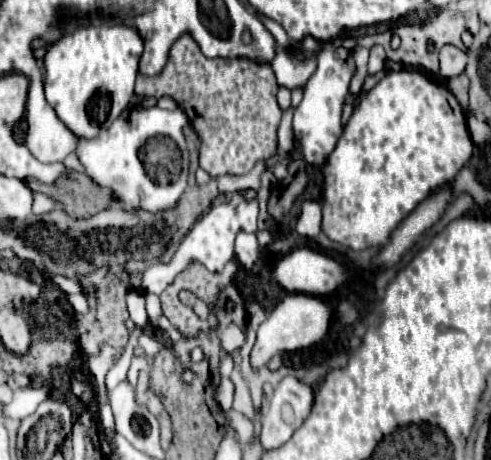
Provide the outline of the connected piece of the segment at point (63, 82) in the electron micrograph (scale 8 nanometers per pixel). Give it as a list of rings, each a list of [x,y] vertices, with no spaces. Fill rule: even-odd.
[[[100,24],[100,26],[82,26],[82,28],[78,28],[76,32],[72,32],[72,34],[64,34],[56,44],[52,44],[50,48],[48,48],[48,54],[46,54],[46,58],[44,58],[44,66],[46,66],[46,78],[48,78],[48,82],[44,84],[44,90],[46,90],[46,100],[48,100],[48,104],[56,110],[56,114],[58,114],[58,118],[78,136],[78,138],[94,138],[96,134],[98,134],[98,130],[102,128],[102,126],[108,126],[108,124],[112,124],[118,116],[120,116],[120,110],[126,110],[126,106],[130,104],[130,100],[132,100],[132,96],[134,96],[134,82],[136,82],[136,74],[138,74],[138,60],[140,60],[140,54],[142,54],[142,50],[144,50],[144,42],[142,42],[142,38],[140,38],[140,34],[134,30],[134,28],[130,28],[130,26],[124,26],[124,24]]]

